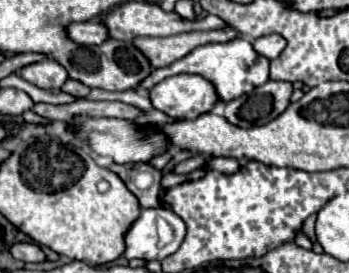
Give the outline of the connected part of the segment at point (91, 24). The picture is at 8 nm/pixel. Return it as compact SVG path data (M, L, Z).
M100 20L74 22L68 26L68 34L78 44L102 44L108 40L108 28Z

